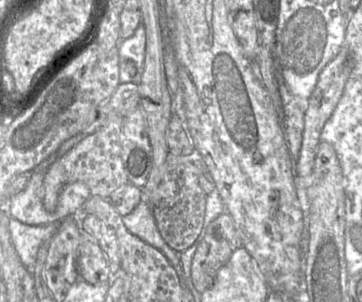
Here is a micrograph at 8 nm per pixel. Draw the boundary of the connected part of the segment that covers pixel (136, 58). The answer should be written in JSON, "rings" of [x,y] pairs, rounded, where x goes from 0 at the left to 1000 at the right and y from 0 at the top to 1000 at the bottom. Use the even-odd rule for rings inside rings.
{"rings":[[[390,76],[370,113],[326,146],[329,185],[329,272],[331,278],[384,278],[392,258],[401,195],[403,116],[401,93]],[[365,199],[376,215],[376,245],[362,255],[348,235],[348,202]]]}

